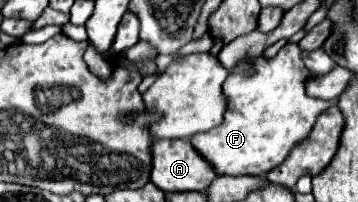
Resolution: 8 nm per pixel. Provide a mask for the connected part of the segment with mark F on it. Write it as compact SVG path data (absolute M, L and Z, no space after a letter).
M285 44L273 60L265 60L263 56L259 56L255 60L255 70L257 70L255 76L249 76L249 78L243 76L241 68L245 68L245 66L239 66L223 82L223 94L227 98L227 110L225 110L223 122L217 128L211 128L209 132L195 134L191 138L193 148L213 166L213 170L219 176L225 176L225 174L229 174L229 176L265 176L269 170L273 170L287 158L289 150L293 146L297 146L305 138L305 134L309 134L315 118L327 106L333 106L337 102L337 100L325 102L325 100L309 98L305 94L305 80L329 72L333 66L335 66L333 60L321 48L313 50L313 52L305 52L305 50L299 50L297 44Z

